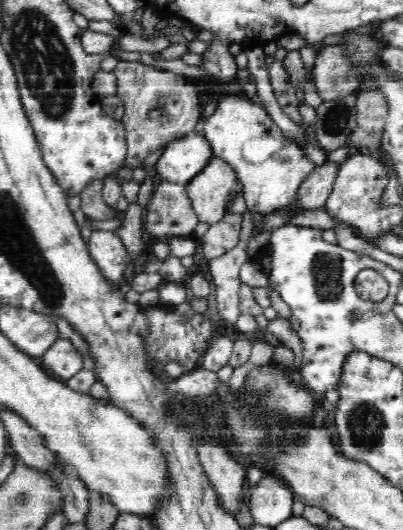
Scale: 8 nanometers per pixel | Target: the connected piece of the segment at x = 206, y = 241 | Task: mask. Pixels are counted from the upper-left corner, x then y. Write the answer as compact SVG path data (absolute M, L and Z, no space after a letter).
M227 213L217 224L209 226L201 237L201 247L206 259L217 258L237 246L241 236L241 222L243 215Z

